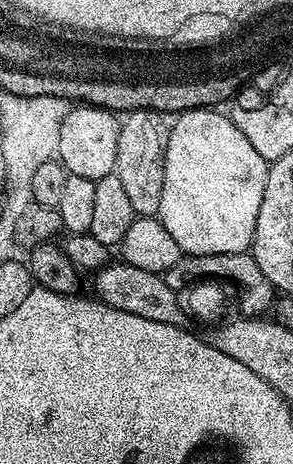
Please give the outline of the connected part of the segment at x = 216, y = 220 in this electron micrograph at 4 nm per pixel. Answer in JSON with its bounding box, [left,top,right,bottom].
[158,109,269,255]

